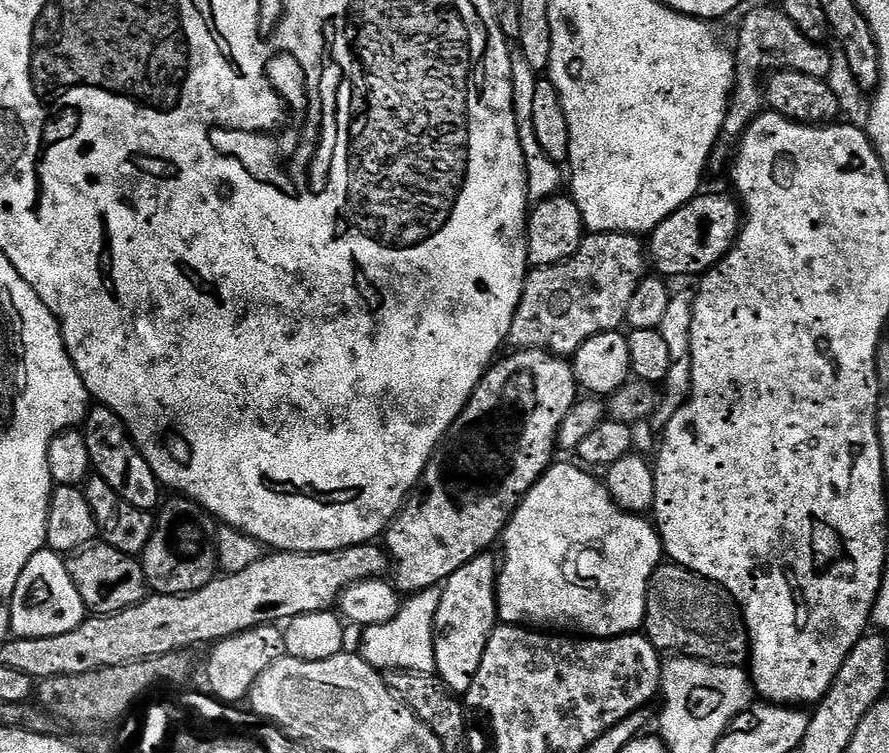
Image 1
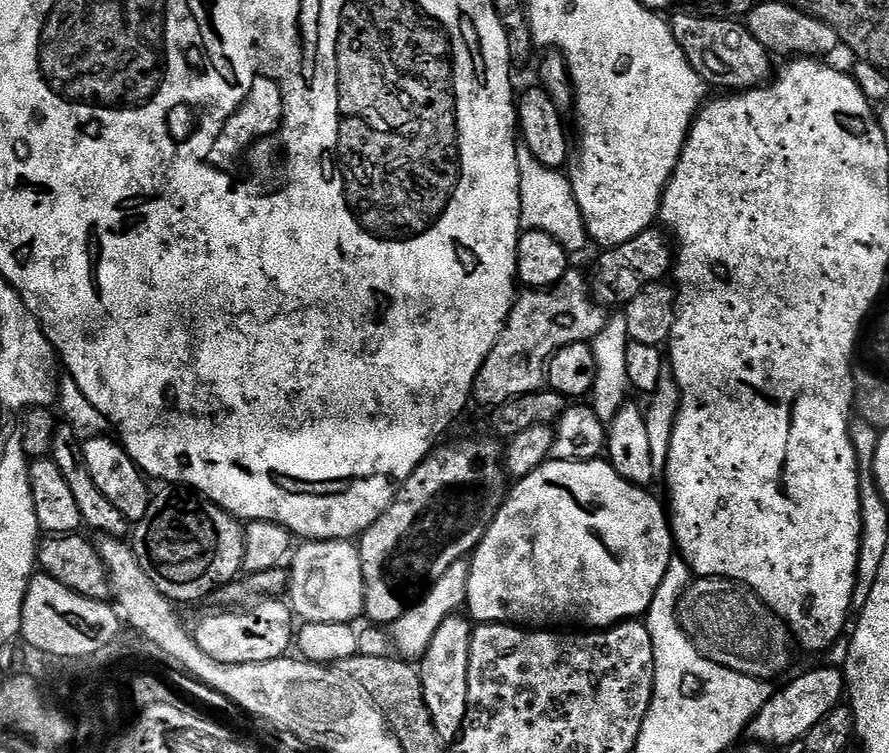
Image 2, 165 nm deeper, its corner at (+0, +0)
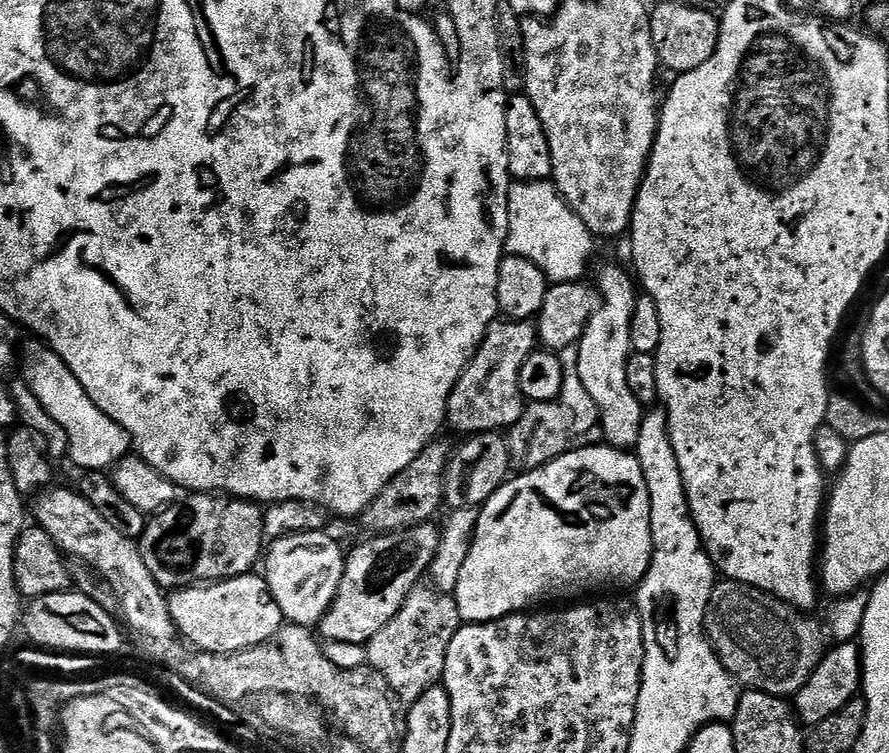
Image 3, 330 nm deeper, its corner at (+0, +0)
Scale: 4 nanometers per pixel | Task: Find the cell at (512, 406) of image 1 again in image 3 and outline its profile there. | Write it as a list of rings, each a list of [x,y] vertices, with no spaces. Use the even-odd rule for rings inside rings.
[[[432,527],[382,532],[364,538],[368,540],[347,553],[336,597],[318,625],[319,635],[325,641],[364,646],[399,614],[407,596],[421,583],[428,567],[434,562],[434,554],[438,554],[441,529]]]

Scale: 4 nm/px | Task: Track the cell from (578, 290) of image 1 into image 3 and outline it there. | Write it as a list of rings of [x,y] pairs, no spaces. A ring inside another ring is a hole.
[[[497,319],[478,346],[474,358],[458,378],[448,399],[447,427],[463,434],[500,432],[512,427],[522,418],[526,401],[518,376],[526,358],[538,348],[538,328],[532,320]]]

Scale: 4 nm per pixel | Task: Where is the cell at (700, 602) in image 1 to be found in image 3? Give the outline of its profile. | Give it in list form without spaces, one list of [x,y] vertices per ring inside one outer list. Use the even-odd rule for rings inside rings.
[[[727,578],[721,579],[710,594],[704,632],[732,679],[753,692],[795,697],[826,655],[825,625],[812,614],[754,586]]]

